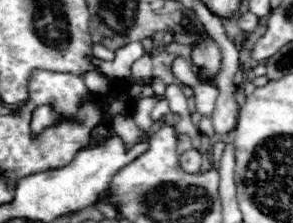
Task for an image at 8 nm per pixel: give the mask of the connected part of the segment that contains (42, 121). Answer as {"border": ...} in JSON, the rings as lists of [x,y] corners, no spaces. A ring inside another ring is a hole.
{"border":[[[51,103],[39,105],[39,107],[35,107],[33,113],[31,113],[31,123],[29,123],[31,135],[37,137],[37,135],[39,135],[41,131],[45,131],[47,127],[53,127],[53,125],[57,125],[57,123],[61,123],[61,121],[69,121],[69,119],[71,119],[71,117],[61,115]]]}

